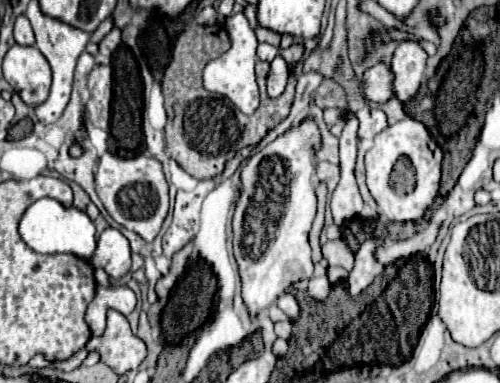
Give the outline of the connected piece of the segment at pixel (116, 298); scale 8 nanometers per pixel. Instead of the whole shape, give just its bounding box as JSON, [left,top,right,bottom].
[94,286,136,316]

